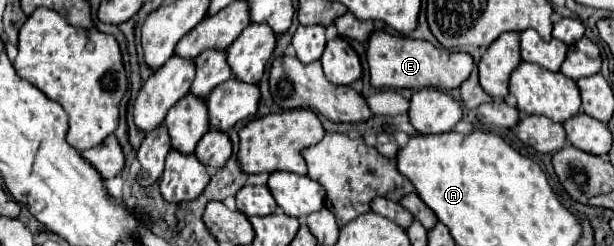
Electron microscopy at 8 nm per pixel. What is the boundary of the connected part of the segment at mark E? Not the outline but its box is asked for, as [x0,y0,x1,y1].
[368,32,474,90]

